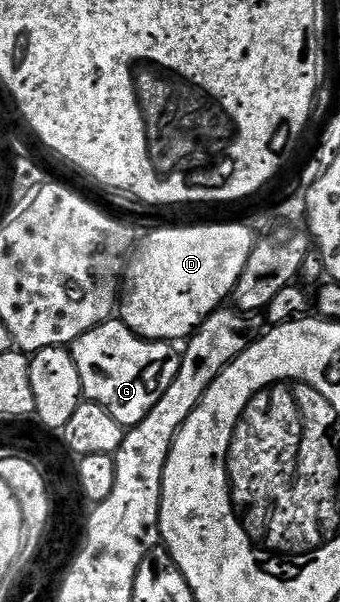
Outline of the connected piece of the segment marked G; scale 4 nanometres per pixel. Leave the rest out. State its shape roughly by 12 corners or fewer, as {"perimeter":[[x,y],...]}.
{"perimeter":[[120,320],[68,349],[83,399],[124,428],[176,380],[175,343]]}

